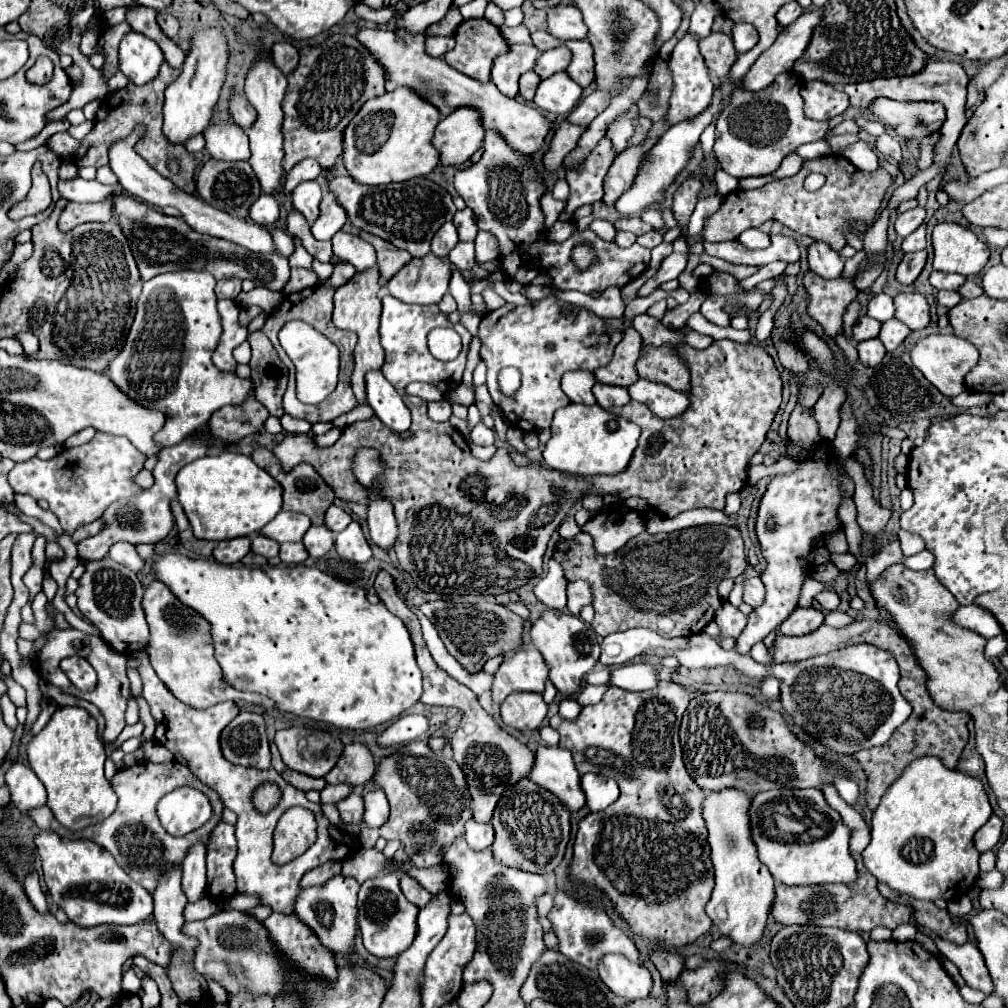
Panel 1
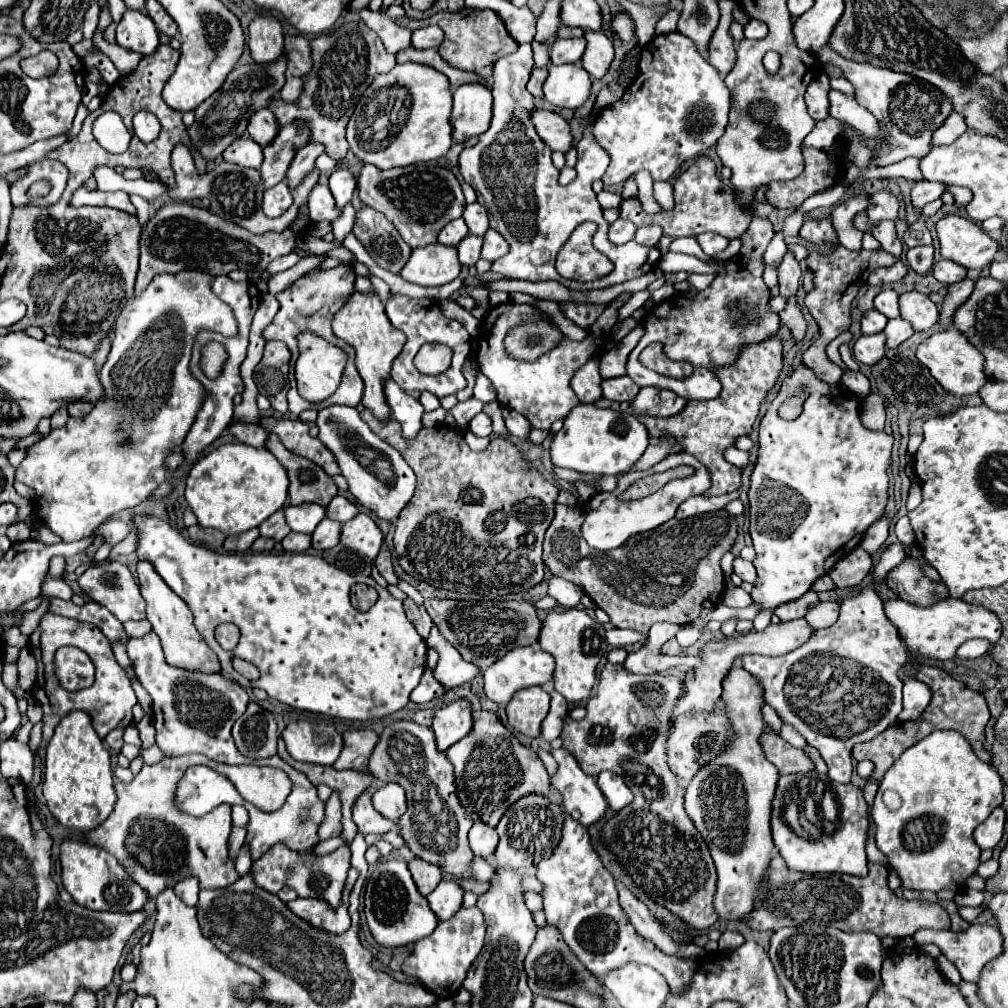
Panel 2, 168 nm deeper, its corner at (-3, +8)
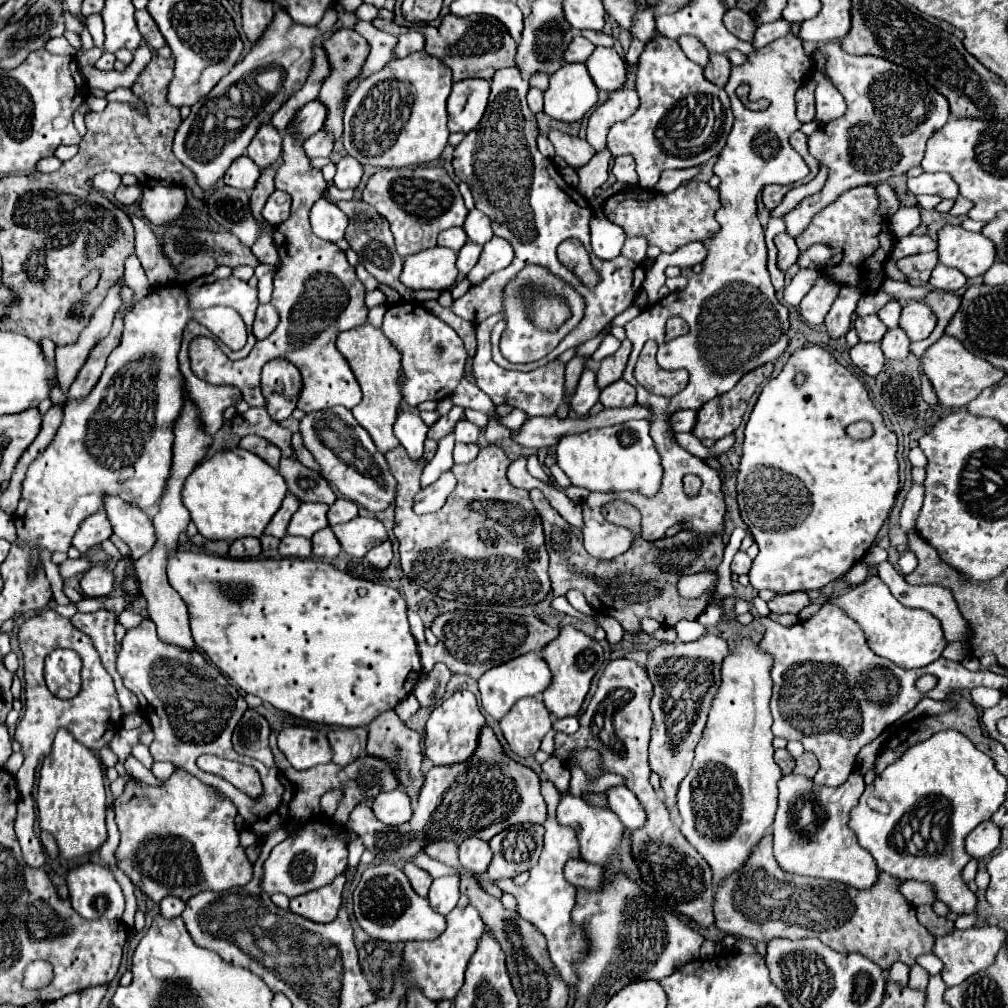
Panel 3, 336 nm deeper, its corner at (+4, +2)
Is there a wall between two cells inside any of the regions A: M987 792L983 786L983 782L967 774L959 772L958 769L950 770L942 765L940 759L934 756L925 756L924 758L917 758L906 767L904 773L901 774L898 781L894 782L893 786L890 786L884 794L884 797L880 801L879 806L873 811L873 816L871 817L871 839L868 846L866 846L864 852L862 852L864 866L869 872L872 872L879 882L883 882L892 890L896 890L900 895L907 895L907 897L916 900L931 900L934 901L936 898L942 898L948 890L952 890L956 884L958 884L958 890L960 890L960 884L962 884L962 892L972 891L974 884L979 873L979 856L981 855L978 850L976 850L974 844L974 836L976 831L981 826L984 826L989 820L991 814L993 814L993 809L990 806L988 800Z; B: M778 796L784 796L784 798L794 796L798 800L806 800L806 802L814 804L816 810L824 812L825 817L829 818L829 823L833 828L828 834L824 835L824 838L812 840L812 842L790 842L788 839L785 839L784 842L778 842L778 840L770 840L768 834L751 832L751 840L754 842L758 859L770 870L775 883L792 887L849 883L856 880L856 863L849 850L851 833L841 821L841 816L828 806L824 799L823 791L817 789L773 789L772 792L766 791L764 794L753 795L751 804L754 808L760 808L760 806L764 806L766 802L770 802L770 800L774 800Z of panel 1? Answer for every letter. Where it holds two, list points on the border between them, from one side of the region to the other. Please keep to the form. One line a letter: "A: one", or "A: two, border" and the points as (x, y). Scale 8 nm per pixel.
A: one
B: one

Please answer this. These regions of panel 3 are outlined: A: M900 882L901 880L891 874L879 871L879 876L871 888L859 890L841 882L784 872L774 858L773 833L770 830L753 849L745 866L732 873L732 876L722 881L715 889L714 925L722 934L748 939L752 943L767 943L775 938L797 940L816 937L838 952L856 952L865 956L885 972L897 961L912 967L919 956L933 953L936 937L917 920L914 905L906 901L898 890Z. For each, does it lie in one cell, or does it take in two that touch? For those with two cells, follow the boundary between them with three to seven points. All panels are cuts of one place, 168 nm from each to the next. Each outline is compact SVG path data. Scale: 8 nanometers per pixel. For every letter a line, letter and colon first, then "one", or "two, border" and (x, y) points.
A: one

